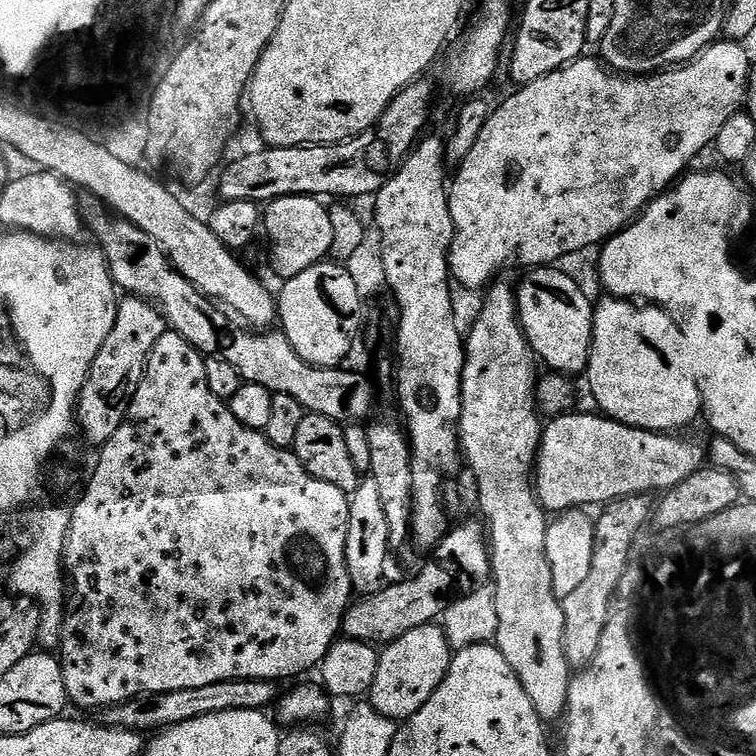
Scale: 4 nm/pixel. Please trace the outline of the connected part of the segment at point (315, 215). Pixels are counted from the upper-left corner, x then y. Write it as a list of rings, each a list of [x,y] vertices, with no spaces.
[[[286,195],[271,200],[262,214],[262,232],[268,240],[270,264],[278,279],[283,281],[321,263],[331,253],[333,226],[327,205],[319,197]]]

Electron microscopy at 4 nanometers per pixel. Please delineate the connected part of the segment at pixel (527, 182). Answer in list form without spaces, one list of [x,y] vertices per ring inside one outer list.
[[[724,38],[719,42],[709,44],[704,51],[686,64],[647,76],[617,74],[605,67],[599,59],[581,58],[532,83],[521,85],[516,93],[510,95],[497,109],[494,108],[489,113],[488,120],[478,136],[478,141],[457,167],[454,180],[451,179],[448,191],[450,218],[454,226],[452,245],[448,251],[448,271],[451,279],[457,285],[460,283],[464,288],[484,290],[499,277],[496,275],[515,258],[519,248],[521,262],[528,264],[524,266],[552,266],[560,262],[556,260],[562,259],[563,256],[572,256],[575,252],[584,252],[587,248],[594,247],[595,249],[603,245],[610,237],[628,227],[647,208],[650,201],[661,196],[663,192],[667,192],[689,171],[688,163],[699,152],[704,152],[707,148],[709,151],[715,145],[718,130],[722,130],[723,123],[734,113],[741,111],[750,67],[748,52],[744,47],[743,43]]]

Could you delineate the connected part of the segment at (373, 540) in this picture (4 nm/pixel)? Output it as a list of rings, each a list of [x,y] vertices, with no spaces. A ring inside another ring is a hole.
[[[368,476],[361,481],[355,492],[351,493],[348,506],[347,572],[352,589],[357,595],[369,595],[381,587],[390,549],[385,506],[379,495],[378,484],[374,482],[372,477]]]

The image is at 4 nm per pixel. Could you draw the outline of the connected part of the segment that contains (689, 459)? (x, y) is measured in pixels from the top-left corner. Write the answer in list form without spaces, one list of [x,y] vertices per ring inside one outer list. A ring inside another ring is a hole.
[[[569,411],[553,416],[543,425],[540,437],[540,450],[534,465],[534,491],[537,500],[548,514],[561,514],[568,509],[587,509],[587,504],[607,506],[613,500],[627,496],[663,494],[668,489],[686,482],[690,474],[705,467],[706,452],[692,440],[679,440],[676,434],[647,432],[641,428],[631,428],[617,420],[609,420],[603,414],[591,416],[588,412]]]

